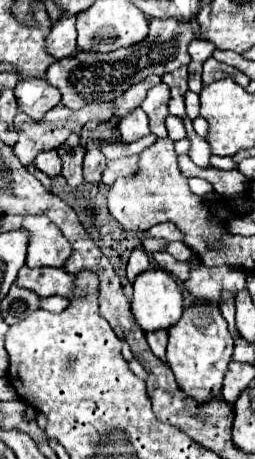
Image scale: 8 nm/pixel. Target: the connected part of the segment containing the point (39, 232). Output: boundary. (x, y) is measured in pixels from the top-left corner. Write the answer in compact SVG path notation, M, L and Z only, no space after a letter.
M26 216L22 228L30 232L28 244L28 266L56 266L62 268L68 260L72 248L62 236L58 226L54 226L46 216Z

